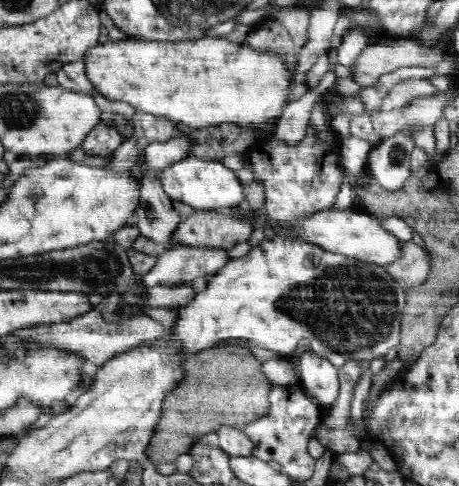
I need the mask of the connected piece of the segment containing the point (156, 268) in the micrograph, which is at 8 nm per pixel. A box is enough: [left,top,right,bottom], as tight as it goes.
[141,245,230,288]

